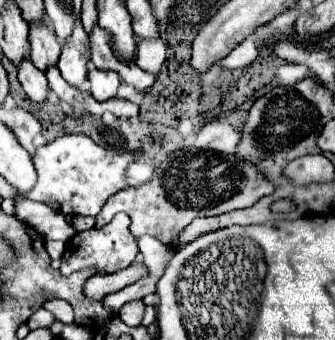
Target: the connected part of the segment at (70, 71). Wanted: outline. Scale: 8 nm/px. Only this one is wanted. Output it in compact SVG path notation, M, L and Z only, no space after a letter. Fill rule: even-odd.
M79 23L79 25L75 25L75 33L71 35L71 41L67 45L63 45L57 69L61 71L63 79L69 85L79 89L83 85L83 81L87 79L89 61L91 61L89 35L83 31L83 27Z

